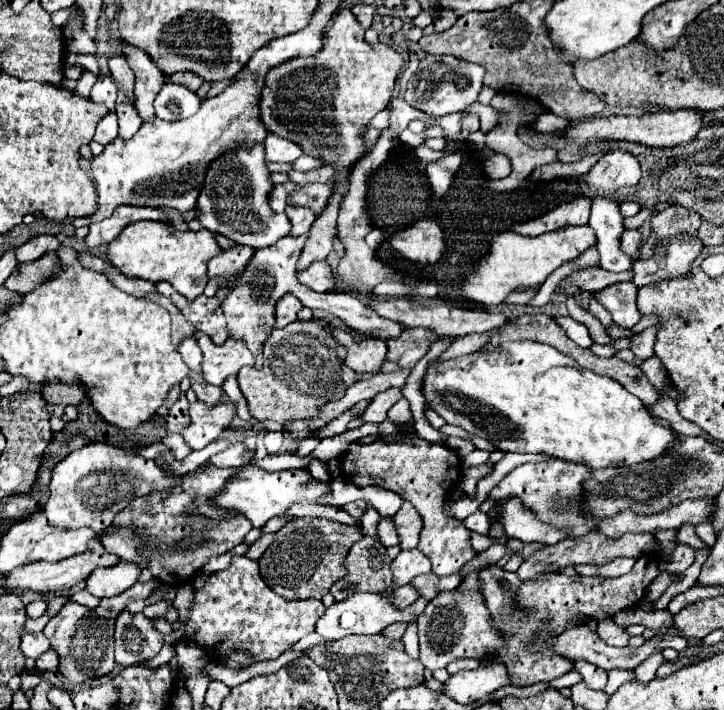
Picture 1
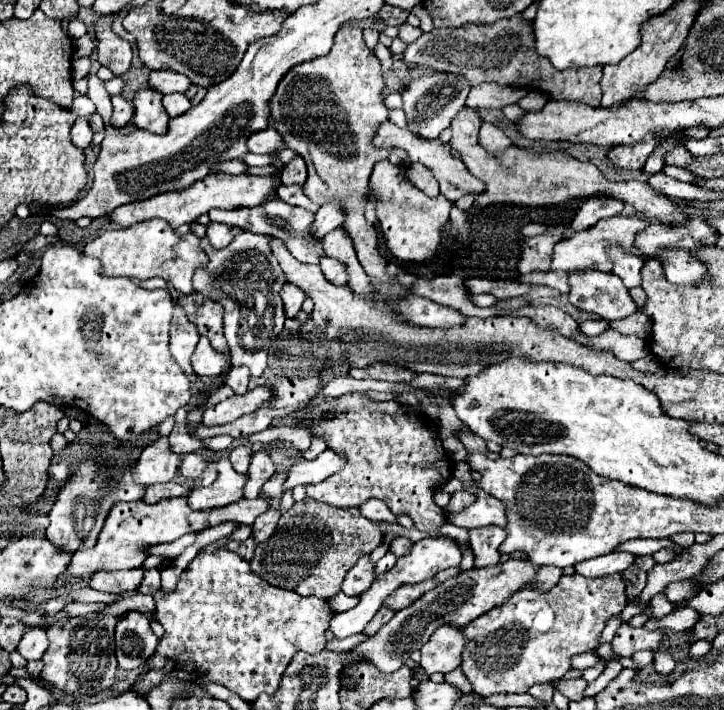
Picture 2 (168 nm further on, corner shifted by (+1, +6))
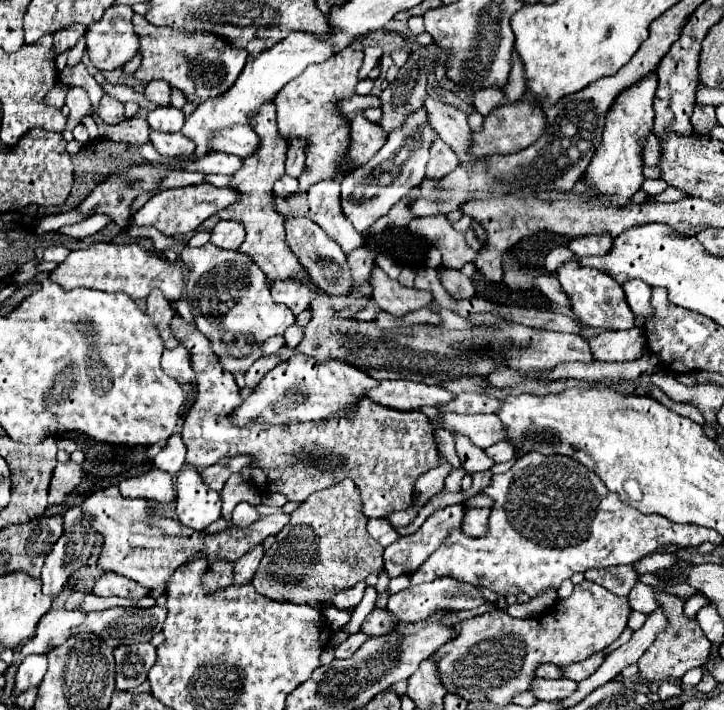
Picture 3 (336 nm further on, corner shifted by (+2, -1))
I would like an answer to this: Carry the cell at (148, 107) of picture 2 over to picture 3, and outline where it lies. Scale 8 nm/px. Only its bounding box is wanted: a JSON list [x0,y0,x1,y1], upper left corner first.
[149,131,193,157]

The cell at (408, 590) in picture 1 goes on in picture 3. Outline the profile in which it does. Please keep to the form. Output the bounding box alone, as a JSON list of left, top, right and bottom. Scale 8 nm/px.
[335,631,369,659]

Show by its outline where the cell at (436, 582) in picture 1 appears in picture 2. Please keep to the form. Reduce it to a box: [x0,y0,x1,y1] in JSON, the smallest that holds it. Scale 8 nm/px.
[384,578,436,610]

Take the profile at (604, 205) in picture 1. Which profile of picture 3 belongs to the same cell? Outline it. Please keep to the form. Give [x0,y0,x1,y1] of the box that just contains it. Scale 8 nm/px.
[623,279,651,319]

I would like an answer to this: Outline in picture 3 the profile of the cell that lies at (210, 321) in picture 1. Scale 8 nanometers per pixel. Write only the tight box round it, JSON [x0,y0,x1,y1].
[171,317,439,517]

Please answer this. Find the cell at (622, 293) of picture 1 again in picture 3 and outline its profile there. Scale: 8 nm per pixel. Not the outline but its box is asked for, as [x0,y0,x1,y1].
[557,259,633,329]

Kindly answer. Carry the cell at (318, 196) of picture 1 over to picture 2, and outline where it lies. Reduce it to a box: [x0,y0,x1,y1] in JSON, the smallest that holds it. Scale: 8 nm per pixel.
[280,156,306,184]

